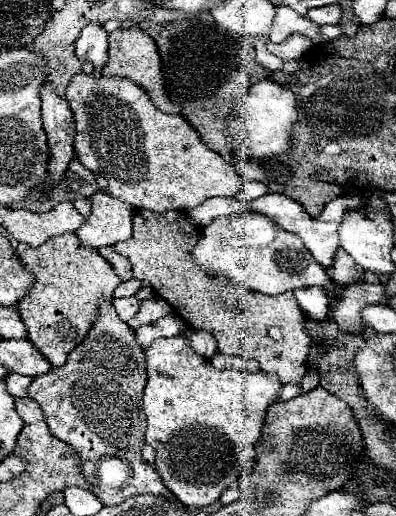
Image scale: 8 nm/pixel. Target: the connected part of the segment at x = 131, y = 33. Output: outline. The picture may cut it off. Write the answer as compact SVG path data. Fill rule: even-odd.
M122 27L114 33L110 33L110 51L108 51L108 63L102 67L104 77L128 77L134 83L138 83L154 101L154 105L164 113L180 113L180 107L168 99L166 87L164 87L164 75L162 75L162 63L160 53L150 35L146 35L140 27Z

